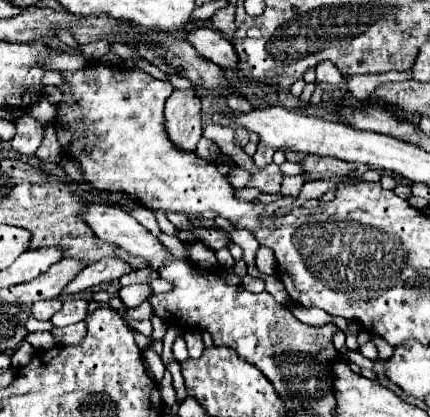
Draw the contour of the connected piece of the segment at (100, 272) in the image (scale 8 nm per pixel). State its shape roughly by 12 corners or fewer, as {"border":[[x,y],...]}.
{"border":[[120,258],[88,264],[62,294],[120,280],[134,268]]}

